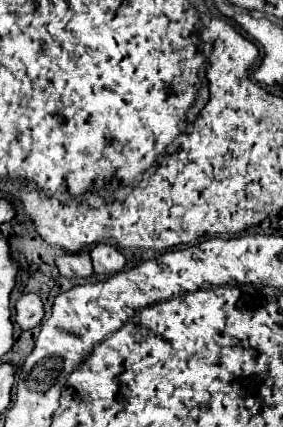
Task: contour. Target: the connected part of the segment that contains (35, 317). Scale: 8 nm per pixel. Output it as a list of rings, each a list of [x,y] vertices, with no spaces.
[[[23,294],[19,300],[17,300],[17,324],[21,326],[21,330],[31,330],[35,326],[41,324],[43,320],[43,300],[39,298],[39,294]]]

